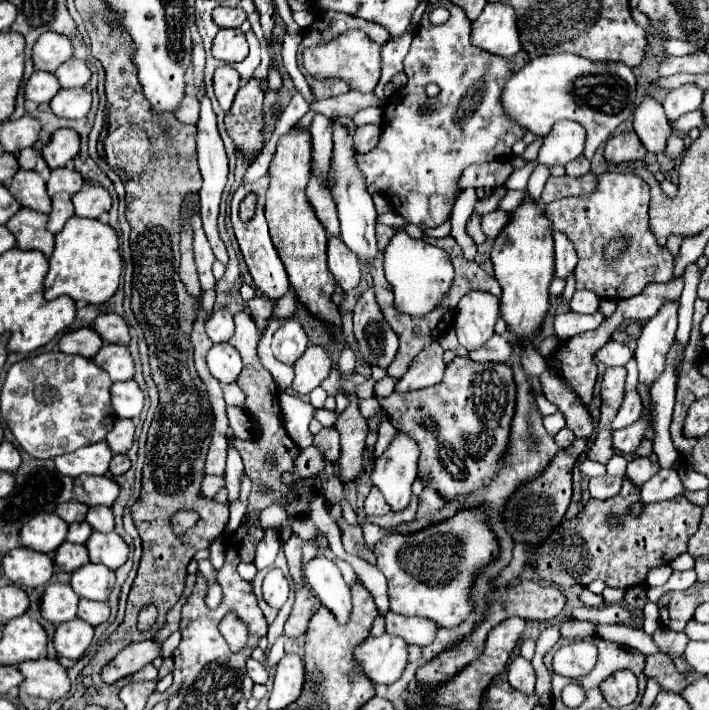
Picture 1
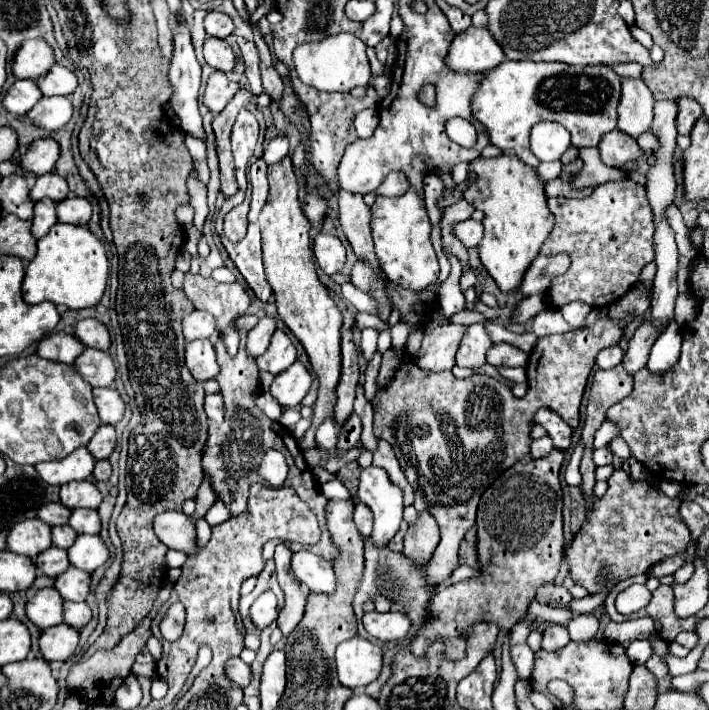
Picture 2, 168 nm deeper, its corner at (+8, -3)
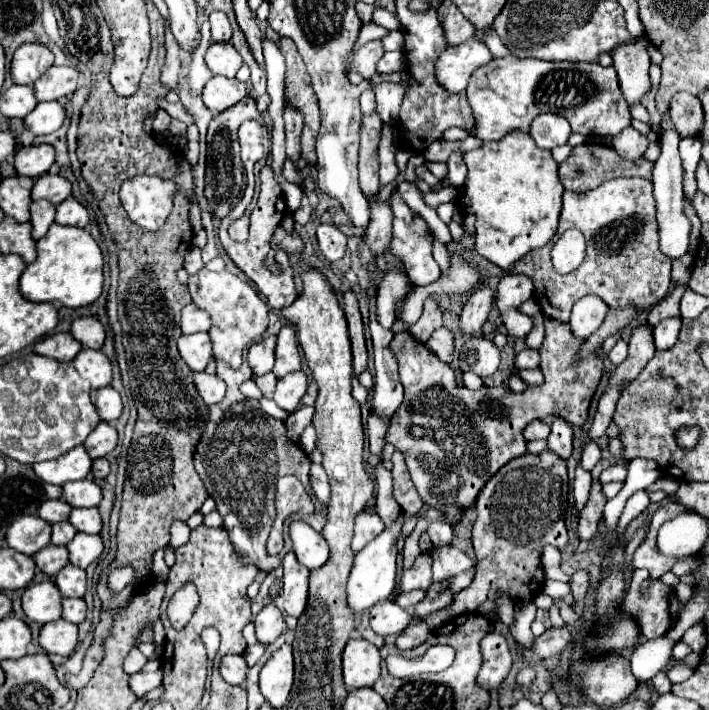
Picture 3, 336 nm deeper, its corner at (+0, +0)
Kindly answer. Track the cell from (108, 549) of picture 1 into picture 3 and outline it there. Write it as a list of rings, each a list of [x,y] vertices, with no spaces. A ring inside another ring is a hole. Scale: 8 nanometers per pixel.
[[[78,532],[72,538],[72,542],[66,544],[66,548],[70,552],[70,556],[68,556],[70,564],[74,564],[78,568],[88,568],[104,552],[102,538],[98,534],[84,534],[84,532]]]

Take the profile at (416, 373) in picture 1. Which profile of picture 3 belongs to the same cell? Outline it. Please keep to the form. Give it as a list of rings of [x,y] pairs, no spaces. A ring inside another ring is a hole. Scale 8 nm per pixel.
[[[480,284],[472,296],[468,298],[462,314],[460,314],[460,326],[464,332],[480,332],[488,312],[492,308],[492,300],[494,300],[494,290],[490,286]]]

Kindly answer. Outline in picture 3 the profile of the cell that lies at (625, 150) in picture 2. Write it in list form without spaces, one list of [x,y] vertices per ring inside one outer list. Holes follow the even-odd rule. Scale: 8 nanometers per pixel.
[[[632,126],[624,128],[620,134],[614,136],[612,140],[612,148],[626,160],[636,160],[640,156],[644,156],[644,152],[648,150],[650,140],[646,136],[642,136],[640,132],[636,132]]]

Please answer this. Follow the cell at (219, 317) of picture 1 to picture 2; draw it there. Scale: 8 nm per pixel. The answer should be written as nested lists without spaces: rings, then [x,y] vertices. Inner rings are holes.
[[[192,311],[184,317],[182,327],[186,341],[212,339],[216,335],[216,321],[212,321],[212,315],[208,315],[206,311]]]

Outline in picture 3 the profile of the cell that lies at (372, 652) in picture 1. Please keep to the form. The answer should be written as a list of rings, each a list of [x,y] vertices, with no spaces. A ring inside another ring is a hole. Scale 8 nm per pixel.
[[[348,640],[342,652],[342,674],[348,690],[374,686],[380,678],[380,652],[368,640]]]

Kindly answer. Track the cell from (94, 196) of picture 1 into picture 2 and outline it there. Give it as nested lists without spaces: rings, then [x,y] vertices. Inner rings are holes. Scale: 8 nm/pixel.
[[[66,197],[56,205],[58,221],[72,225],[88,225],[92,217],[92,203],[86,197]]]

